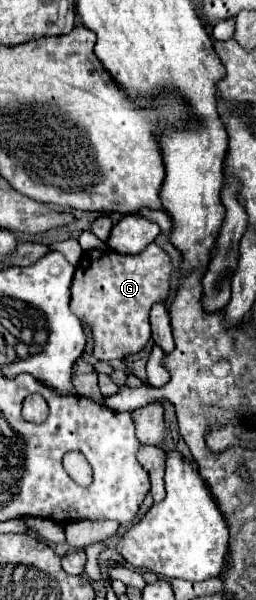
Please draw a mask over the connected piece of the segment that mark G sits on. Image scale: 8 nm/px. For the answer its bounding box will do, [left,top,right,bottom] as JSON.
[70,243,172,361]

